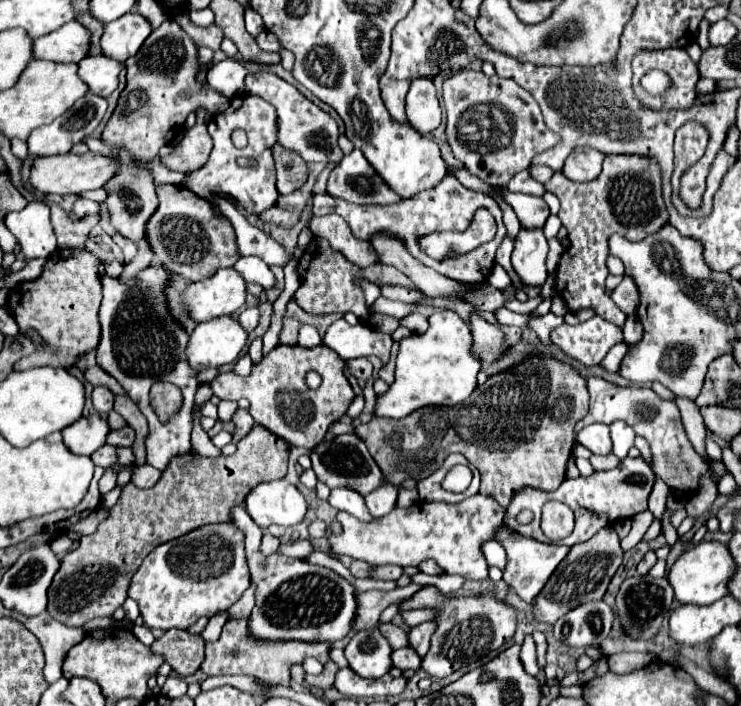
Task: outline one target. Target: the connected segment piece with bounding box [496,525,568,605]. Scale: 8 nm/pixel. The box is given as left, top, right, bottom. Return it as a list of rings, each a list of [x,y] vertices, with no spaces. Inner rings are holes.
[[[498,527],[498,535],[496,541],[506,549],[506,567],[504,567],[504,581],[526,601],[526,603],[534,603],[536,597],[540,595],[542,587],[546,585],[546,581],[550,579],[550,575],[554,573],[554,569],[558,567],[558,563],[566,557],[568,547],[560,547],[554,543],[540,543],[534,539],[528,539],[516,531],[512,531],[510,527]]]

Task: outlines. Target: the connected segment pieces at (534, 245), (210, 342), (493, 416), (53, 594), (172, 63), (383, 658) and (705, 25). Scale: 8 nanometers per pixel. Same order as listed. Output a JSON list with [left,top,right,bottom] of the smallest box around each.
[[512,227,548,287],[186,317,248,371],[354,359,588,507],[48,425,290,627],[102,19,230,281],[344,631,392,679],[696,18,710,51]]

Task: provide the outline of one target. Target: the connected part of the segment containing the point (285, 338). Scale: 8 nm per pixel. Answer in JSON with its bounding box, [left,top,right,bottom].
[280,319,300,345]

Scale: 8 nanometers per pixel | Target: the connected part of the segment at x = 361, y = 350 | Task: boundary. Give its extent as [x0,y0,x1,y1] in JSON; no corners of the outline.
[324,319,392,365]

